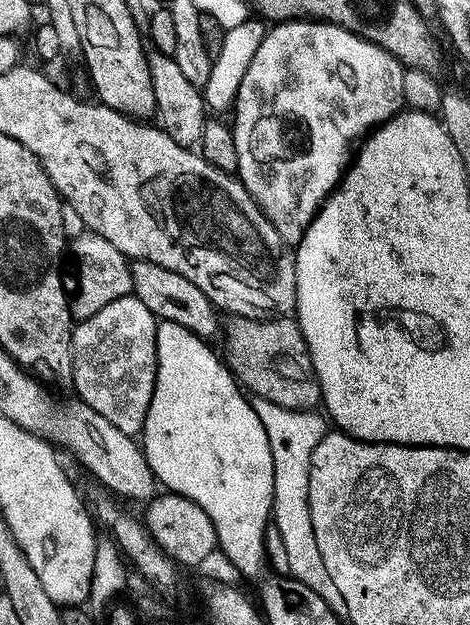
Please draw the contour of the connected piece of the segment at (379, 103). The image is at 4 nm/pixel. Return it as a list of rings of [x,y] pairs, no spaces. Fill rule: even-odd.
[[[298,19],[295,21],[282,21],[280,23],[274,24],[272,28],[266,32],[265,38],[259,45],[259,49],[257,49],[255,52],[255,57],[253,57],[253,61],[251,61],[251,65],[249,65],[249,69],[247,69],[247,73],[245,73],[245,77],[243,77],[243,81],[238,89],[237,99],[233,106],[233,114],[235,113],[235,123],[232,122],[231,128],[233,130],[233,134],[235,135],[235,149],[238,152],[238,164],[236,172],[238,180],[244,183],[246,191],[248,191],[248,193],[256,199],[257,205],[260,206],[266,215],[268,215],[272,225],[275,227],[276,231],[279,232],[280,237],[285,241],[286,246],[295,247],[301,242],[303,235],[306,233],[307,227],[313,221],[315,214],[320,209],[321,203],[324,202],[326,198],[329,197],[329,194],[331,194],[337,188],[337,186],[341,184],[341,178],[344,176],[344,172],[347,166],[350,164],[351,150],[354,148],[355,143],[360,142],[362,138],[366,136],[366,134],[376,129],[378,125],[382,125],[385,121],[389,121],[390,118],[402,112],[403,106],[406,104],[403,93],[403,77],[405,71],[405,66],[402,65],[400,61],[396,61],[394,57],[387,51],[383,51],[375,43],[364,41],[359,35],[355,35],[351,31],[347,31],[338,25],[331,25],[323,21],[315,21],[312,19]]]

